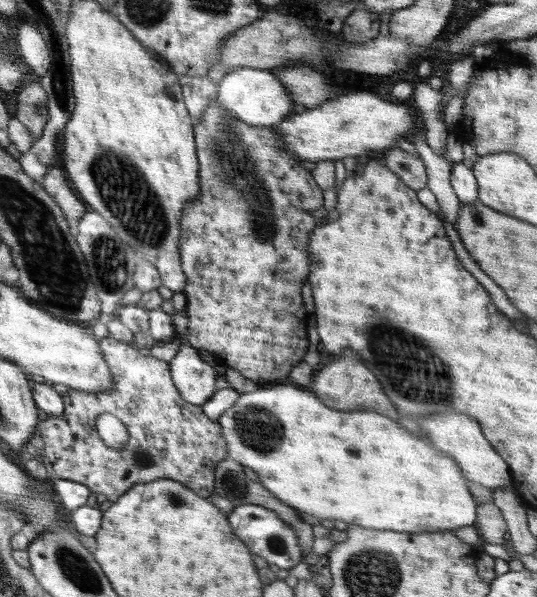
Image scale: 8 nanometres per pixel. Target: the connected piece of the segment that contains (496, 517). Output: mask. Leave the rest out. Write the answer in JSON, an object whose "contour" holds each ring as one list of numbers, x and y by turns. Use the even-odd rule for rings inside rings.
{"contour":[[493,503,480,504,476,509,476,528,487,543,503,545,508,540,508,529,501,510]]}

